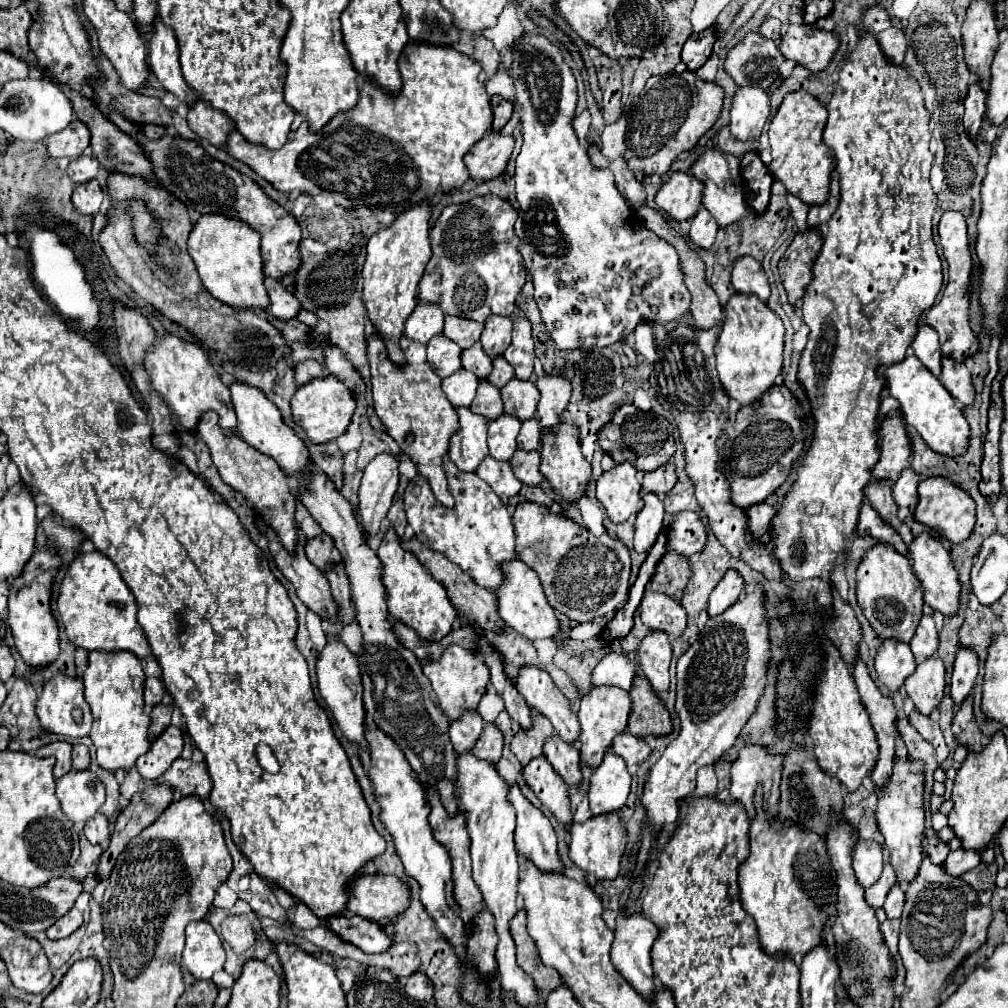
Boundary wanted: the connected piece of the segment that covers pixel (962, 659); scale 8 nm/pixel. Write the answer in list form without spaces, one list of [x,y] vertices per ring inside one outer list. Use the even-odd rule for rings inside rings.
[[[959,647],[955,655],[955,665],[953,665],[953,675],[951,675],[951,697],[955,703],[963,703],[963,699],[969,695],[969,691],[975,685],[977,677],[977,665],[979,657],[975,649]]]

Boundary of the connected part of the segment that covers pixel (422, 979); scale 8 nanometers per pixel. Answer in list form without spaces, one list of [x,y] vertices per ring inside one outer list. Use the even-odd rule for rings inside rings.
[[[421,971],[413,973],[411,977],[407,977],[405,989],[407,989],[407,993],[409,993],[413,999],[419,999],[419,1001],[427,1001],[427,999],[433,997],[433,983],[431,983],[431,979],[429,979],[425,973],[421,973]]]

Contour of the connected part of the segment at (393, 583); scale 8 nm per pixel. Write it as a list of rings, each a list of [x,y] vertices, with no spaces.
[[[391,527],[387,529],[387,533],[377,549],[377,557],[383,567],[381,581],[383,581],[383,587],[387,589],[389,613],[397,621],[413,627],[419,633],[419,637],[435,639],[435,641],[439,637],[445,637],[453,627],[457,611],[455,611],[453,603],[449,601],[445,587],[433,579],[433,575],[419,563],[419,559],[411,551],[405,551],[401,547],[401,539],[397,537],[397,533]]]

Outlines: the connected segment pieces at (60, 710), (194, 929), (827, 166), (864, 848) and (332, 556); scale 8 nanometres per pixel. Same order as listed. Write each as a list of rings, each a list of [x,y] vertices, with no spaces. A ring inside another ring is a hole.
[[[57,675],[57,677],[49,679],[43,687],[43,693],[37,699],[37,717],[39,717],[39,723],[43,725],[43,729],[47,729],[49,733],[57,733],[63,737],[89,735],[93,715],[91,715],[91,709],[83,697],[83,683],[79,681],[79,677],[71,679],[65,675]]]
[[[191,921],[185,929],[185,949],[181,965],[195,979],[211,979],[215,971],[223,969],[223,943],[209,925],[209,921]]]
[[[795,91],[785,95],[769,129],[769,147],[773,157],[769,171],[785,185],[791,195],[799,197],[807,205],[823,205],[829,197],[833,157],[827,145],[823,143],[825,123],[827,107],[821,105],[811,93]]]
[[[859,841],[853,849],[853,869],[863,887],[873,885],[883,869],[881,845],[875,841]]]
[[[319,535],[319,537],[307,539],[305,553],[307,553],[307,559],[313,565],[317,565],[319,569],[323,569],[323,565],[327,565],[327,561],[331,561],[331,563],[341,561],[341,553],[337,551],[337,547],[329,535]]]

